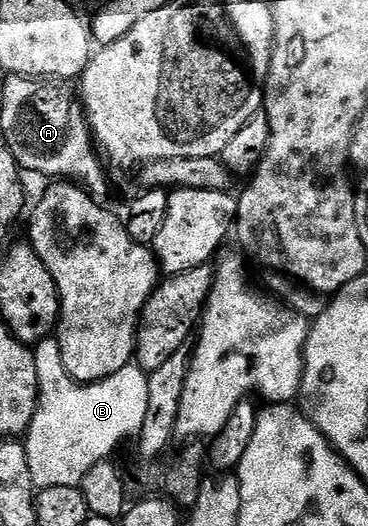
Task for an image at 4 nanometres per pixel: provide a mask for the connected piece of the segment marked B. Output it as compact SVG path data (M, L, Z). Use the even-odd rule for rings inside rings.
M55 337L36 343L34 353L40 403L26 435L32 482L37 491L55 486L79 487L94 464L109 461L131 434L139 435L146 401L145 371L130 364L101 382L81 384L66 372Z

